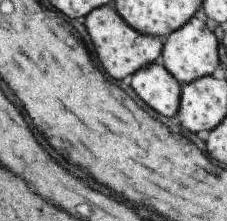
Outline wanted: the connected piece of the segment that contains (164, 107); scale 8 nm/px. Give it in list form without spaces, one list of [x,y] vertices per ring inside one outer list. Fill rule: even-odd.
[[[151,63],[132,75],[134,91],[160,115],[172,117],[180,107],[181,83],[163,65]]]

